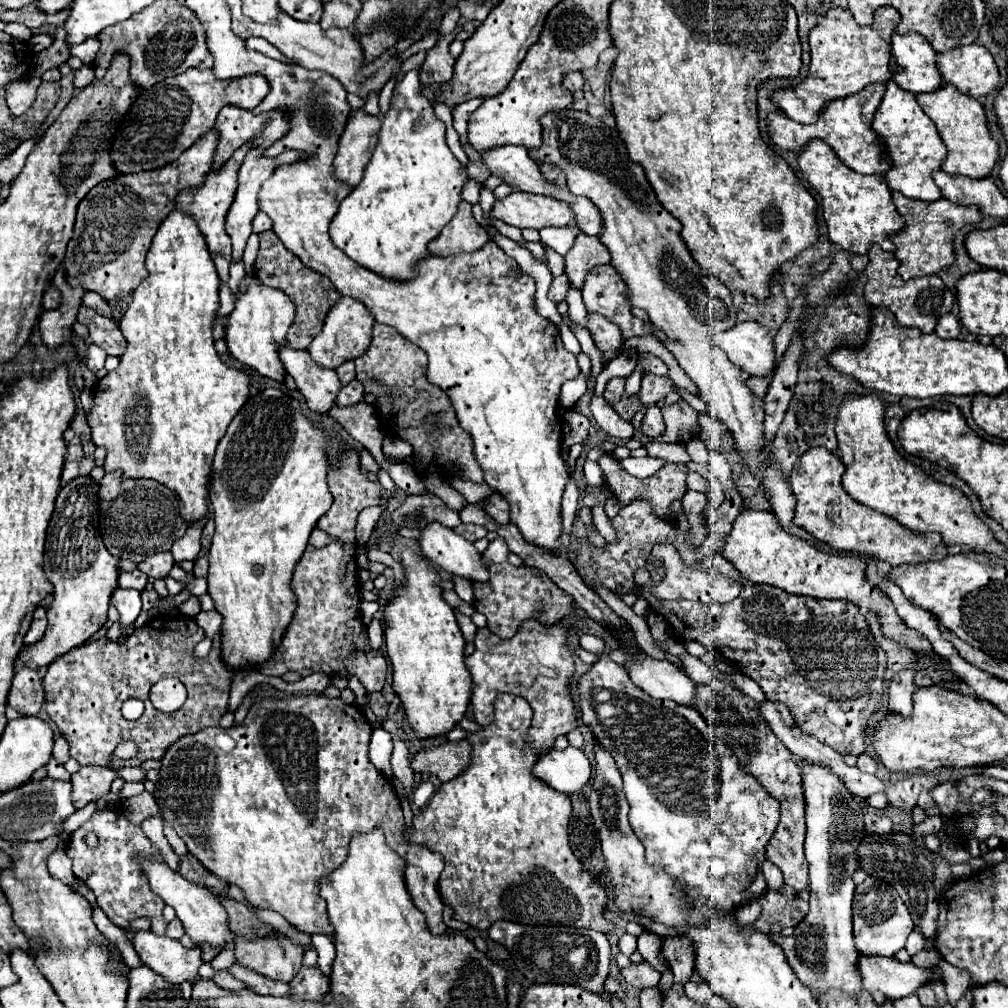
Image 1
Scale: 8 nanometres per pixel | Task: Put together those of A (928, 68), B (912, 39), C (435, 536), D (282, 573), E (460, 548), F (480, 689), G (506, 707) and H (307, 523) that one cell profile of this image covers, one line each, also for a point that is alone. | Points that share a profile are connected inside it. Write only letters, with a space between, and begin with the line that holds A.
A B
C E
D H
F
G

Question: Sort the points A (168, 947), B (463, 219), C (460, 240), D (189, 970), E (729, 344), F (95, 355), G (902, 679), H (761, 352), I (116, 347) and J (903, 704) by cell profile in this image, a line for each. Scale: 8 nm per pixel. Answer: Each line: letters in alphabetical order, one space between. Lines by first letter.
A D
B C
E H
F
G J
I

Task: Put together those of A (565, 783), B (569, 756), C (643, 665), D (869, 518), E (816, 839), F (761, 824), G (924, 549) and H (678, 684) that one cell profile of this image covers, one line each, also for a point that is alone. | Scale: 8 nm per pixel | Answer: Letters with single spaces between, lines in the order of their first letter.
A B
C H
D G
E
F

